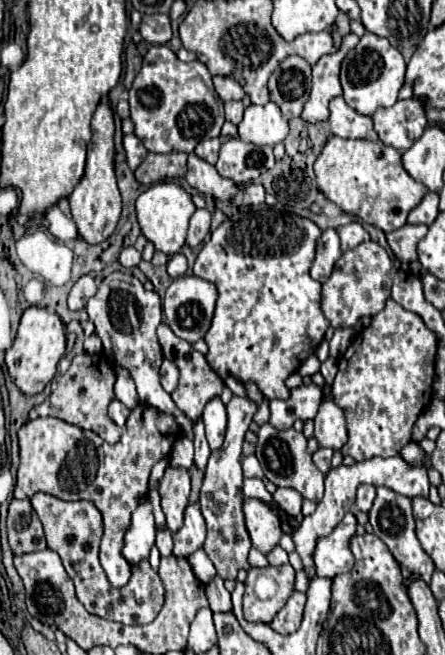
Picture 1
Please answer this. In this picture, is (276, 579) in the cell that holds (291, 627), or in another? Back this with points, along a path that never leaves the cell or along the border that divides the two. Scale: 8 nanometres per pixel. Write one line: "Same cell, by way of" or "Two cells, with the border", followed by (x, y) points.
Two cells, with the border (270, 625), (275, 615), (285, 606), (287, 599), (291, 597), (294, 590)

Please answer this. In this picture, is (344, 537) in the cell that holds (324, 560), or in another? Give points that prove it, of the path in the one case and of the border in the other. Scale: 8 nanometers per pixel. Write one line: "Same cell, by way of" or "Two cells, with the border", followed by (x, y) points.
Same cell, by way of (329, 551)

